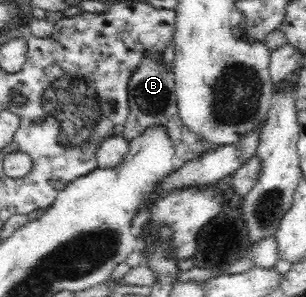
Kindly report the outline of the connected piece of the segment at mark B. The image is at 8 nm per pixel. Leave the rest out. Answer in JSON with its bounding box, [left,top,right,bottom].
[121,51,217,162]

